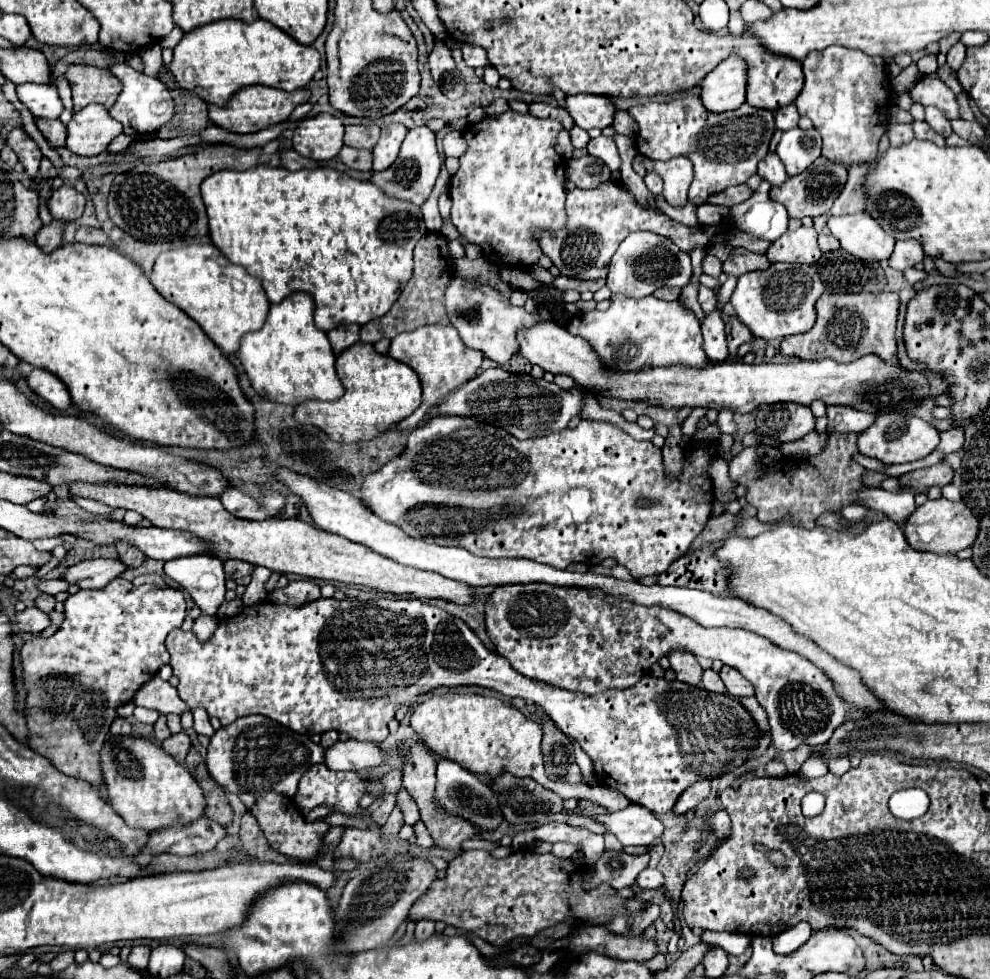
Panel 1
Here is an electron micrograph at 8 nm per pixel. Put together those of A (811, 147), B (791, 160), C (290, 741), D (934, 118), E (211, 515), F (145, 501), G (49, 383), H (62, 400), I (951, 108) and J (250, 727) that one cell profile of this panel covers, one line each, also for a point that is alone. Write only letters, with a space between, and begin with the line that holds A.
A B
C J
D
E F
G H
I

